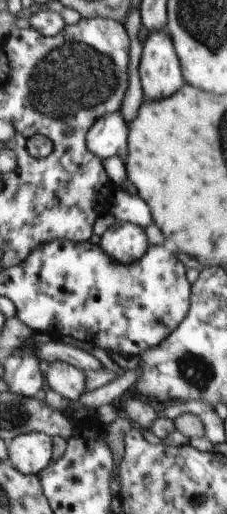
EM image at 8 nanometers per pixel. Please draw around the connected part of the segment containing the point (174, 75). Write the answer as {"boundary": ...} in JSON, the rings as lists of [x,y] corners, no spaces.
{"boundary":[[[167,29],[149,33],[144,43],[140,74],[147,102],[170,98],[186,84],[180,56]]]}

